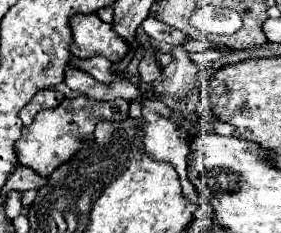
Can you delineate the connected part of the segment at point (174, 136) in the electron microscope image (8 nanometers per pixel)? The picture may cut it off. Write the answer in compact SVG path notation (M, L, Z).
M142 111L142 115L148 119L148 125L144 127L146 151L152 153L152 159L156 161L172 163L176 173L180 173L182 183L190 183L186 175L190 137L180 139L180 129L170 117L158 115L154 111Z

